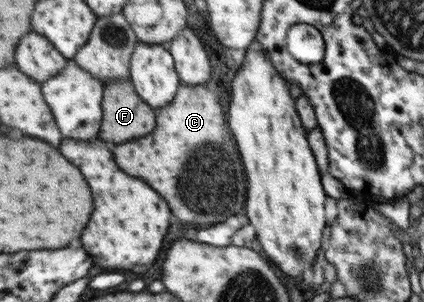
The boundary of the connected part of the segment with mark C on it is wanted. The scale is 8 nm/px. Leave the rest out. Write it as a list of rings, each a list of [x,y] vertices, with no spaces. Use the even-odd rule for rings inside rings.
[[[182,84],[178,99],[174,99],[170,107],[158,107],[155,110],[157,126],[150,135],[114,147],[114,155],[118,155],[118,165],[122,171],[146,181],[162,199],[166,199],[166,203],[170,203],[170,207],[174,207],[174,217],[184,223],[222,223],[226,217],[242,211],[247,175],[244,175],[236,143],[228,131],[218,95],[208,91],[204,84]]]

